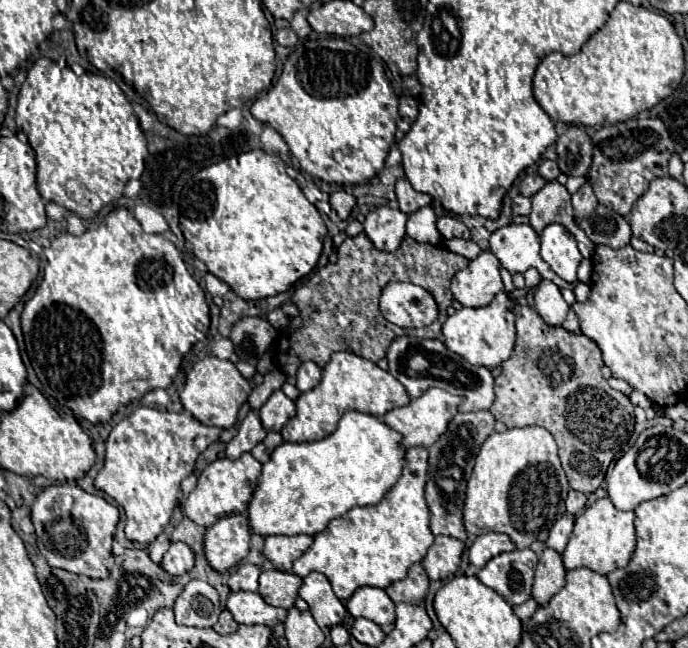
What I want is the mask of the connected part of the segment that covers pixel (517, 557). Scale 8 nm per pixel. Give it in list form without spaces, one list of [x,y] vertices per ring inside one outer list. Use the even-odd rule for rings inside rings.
[[[531,549],[499,553],[481,571],[479,581],[497,591],[509,605],[521,605],[531,597],[537,555]]]

